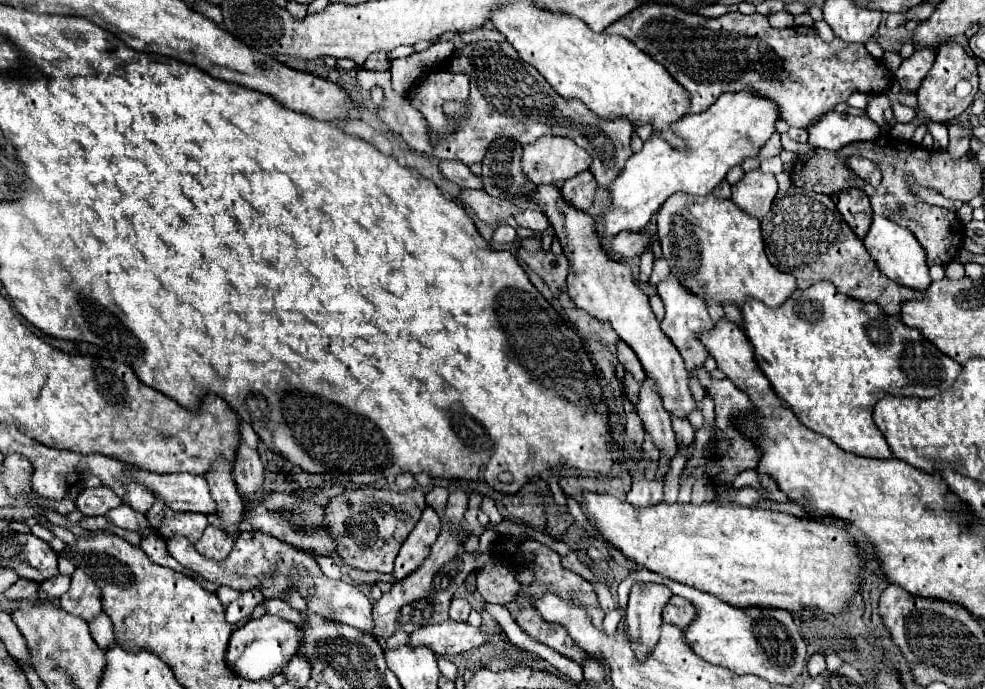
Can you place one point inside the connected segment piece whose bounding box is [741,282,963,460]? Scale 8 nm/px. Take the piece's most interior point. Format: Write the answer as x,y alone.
831,358

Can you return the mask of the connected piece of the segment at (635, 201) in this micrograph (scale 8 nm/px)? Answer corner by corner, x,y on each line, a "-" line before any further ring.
741,90
721,94
709,110
687,114
681,122
673,124
673,132
687,142
687,150
677,152
663,138
653,134
651,140
645,142
643,150
629,158
627,168
611,184
609,206
599,228
601,236
617,236
623,230
645,230
647,222
661,204
677,192
707,196
733,166
739,166
745,158
755,158
759,154
763,144
775,132
777,120
779,108
773,100
763,98
753,90

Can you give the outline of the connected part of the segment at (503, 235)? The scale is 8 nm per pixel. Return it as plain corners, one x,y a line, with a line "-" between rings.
503,224
503,226
499,226
495,232
493,232
493,240
495,242
499,242
499,244
507,244
507,242
513,242
515,240
515,230
511,228
511,226
507,226
507,224

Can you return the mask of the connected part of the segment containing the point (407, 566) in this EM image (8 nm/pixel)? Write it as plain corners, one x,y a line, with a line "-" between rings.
425,508
419,524
413,528
413,532
409,534
409,538
405,540
405,544
401,546
395,558
395,568
391,572
395,582
409,576
409,572
415,572
425,562
425,558
429,556
431,544
439,536
439,528
441,528
441,522
437,512
433,508

